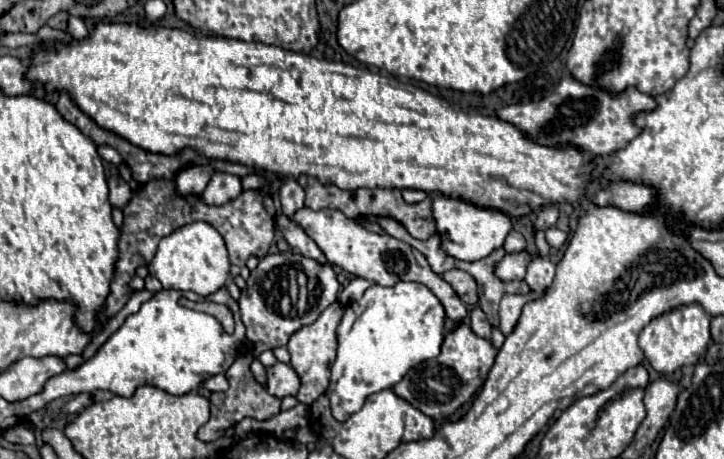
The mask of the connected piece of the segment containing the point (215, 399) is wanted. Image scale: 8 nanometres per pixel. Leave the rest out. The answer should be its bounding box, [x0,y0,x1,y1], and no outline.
[197,355,281,443]

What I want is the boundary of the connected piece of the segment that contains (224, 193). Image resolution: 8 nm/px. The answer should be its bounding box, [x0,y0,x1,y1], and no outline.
[201,173,241,205]

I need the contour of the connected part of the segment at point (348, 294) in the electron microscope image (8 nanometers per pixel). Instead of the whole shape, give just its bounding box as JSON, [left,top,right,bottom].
[339,277,373,305]

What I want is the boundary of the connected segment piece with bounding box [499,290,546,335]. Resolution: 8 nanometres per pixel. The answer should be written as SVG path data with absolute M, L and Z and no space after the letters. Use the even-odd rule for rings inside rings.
M546 290L540 293L530 292L527 295L505 295L501 299L501 307L499 307L499 329L503 335L509 335L515 327L515 323L519 321L519 315L521 315L521 309L527 301L531 299L537 299L542 297L546 293Z

